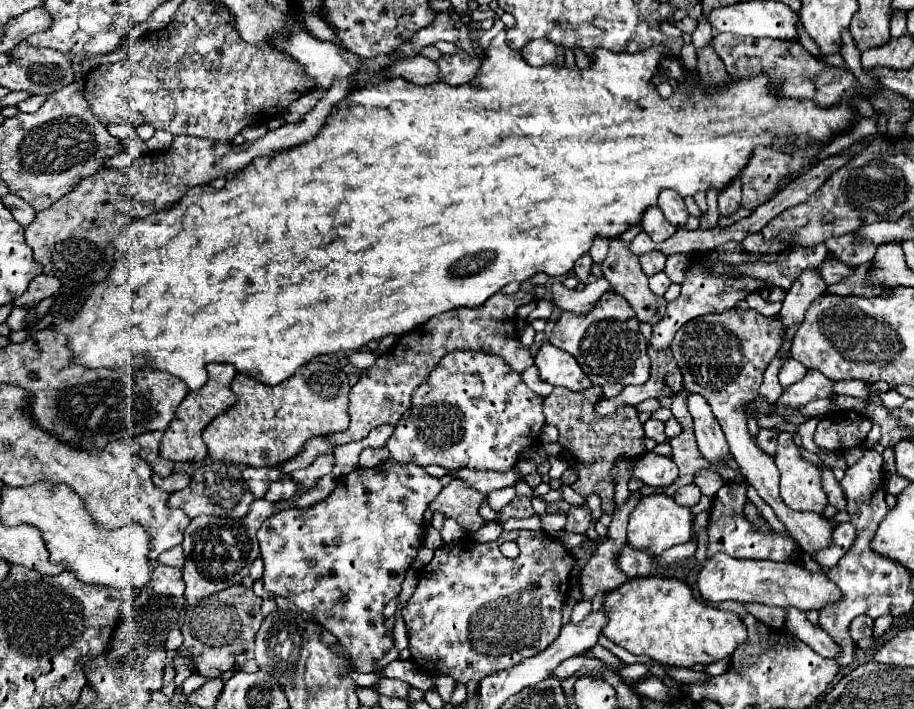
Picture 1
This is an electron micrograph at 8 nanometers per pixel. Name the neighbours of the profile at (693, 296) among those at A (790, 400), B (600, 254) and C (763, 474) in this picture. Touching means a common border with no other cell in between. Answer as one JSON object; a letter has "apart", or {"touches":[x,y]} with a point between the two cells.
{"A":"apart","B":"apart","C":{"touches":[699,317]}}

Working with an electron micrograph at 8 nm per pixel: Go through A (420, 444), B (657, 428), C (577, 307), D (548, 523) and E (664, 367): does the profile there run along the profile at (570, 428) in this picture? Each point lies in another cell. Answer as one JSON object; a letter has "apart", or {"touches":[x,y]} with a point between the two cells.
{"A":{"touches":[542,411]},"B":{"touches":[644,431]},"C":"apart","D":"apart","E":{"touches":[612,410]}}

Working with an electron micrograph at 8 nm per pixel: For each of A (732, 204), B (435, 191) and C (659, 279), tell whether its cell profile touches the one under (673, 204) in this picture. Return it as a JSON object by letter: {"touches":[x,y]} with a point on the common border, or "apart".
{"A":"apart","B":{"touches":[670,189]},"C":"apart"}

